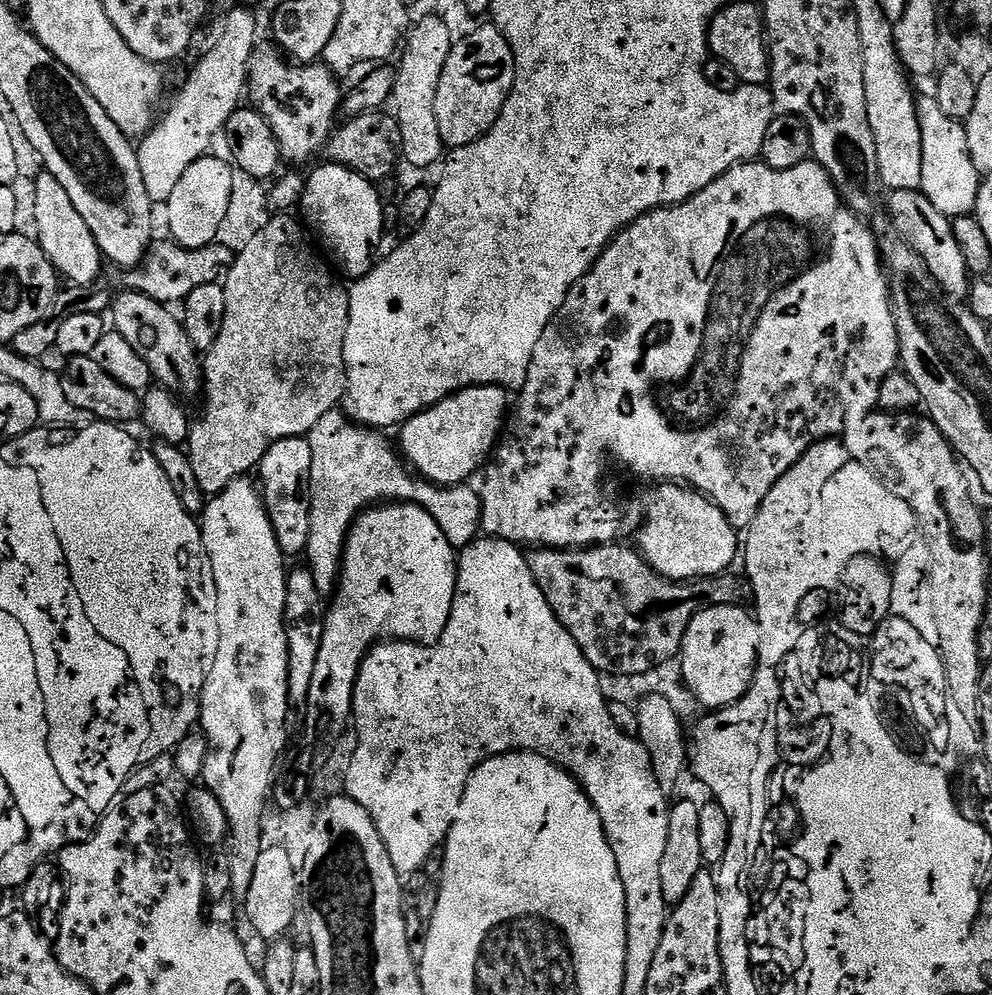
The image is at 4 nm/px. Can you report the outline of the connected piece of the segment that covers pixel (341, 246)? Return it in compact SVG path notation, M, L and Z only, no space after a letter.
M327 163L307 175L300 210L321 239L327 261L354 282L375 267L374 256L384 236L384 208L373 181L343 164Z

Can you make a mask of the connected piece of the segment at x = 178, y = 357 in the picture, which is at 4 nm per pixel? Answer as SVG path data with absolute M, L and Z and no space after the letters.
M131 290L113 299L110 306L113 329L122 334L122 338L138 351L139 356L147 362L153 379L164 386L180 382L181 388L188 394L196 393L202 386L202 366L198 351L193 346L183 323L171 313L167 305L162 305L143 292Z

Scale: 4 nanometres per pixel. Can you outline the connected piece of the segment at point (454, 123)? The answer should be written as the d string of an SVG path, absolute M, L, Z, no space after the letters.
M494 26L487 27L476 28L453 43L438 82L434 114L438 118L438 134L448 150L482 139L502 114L502 106L506 106L512 93L516 77L514 54L503 34Z

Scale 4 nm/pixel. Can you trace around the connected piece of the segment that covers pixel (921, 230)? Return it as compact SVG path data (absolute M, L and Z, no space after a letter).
M914 189L893 191L886 200L886 215L891 220L894 231L924 260L924 265L939 282L944 295L953 298L967 297L970 291L970 273L962 248L954 238L952 220L942 215L923 192Z

